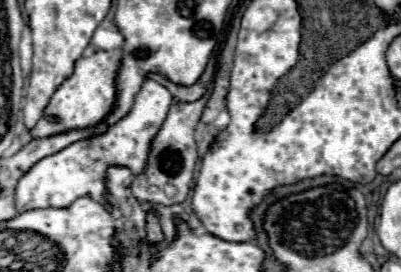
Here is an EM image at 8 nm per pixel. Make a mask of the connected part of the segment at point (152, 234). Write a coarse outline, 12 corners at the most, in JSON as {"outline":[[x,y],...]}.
{"outline":[[156,213],[148,215],[148,241],[164,241]]}

